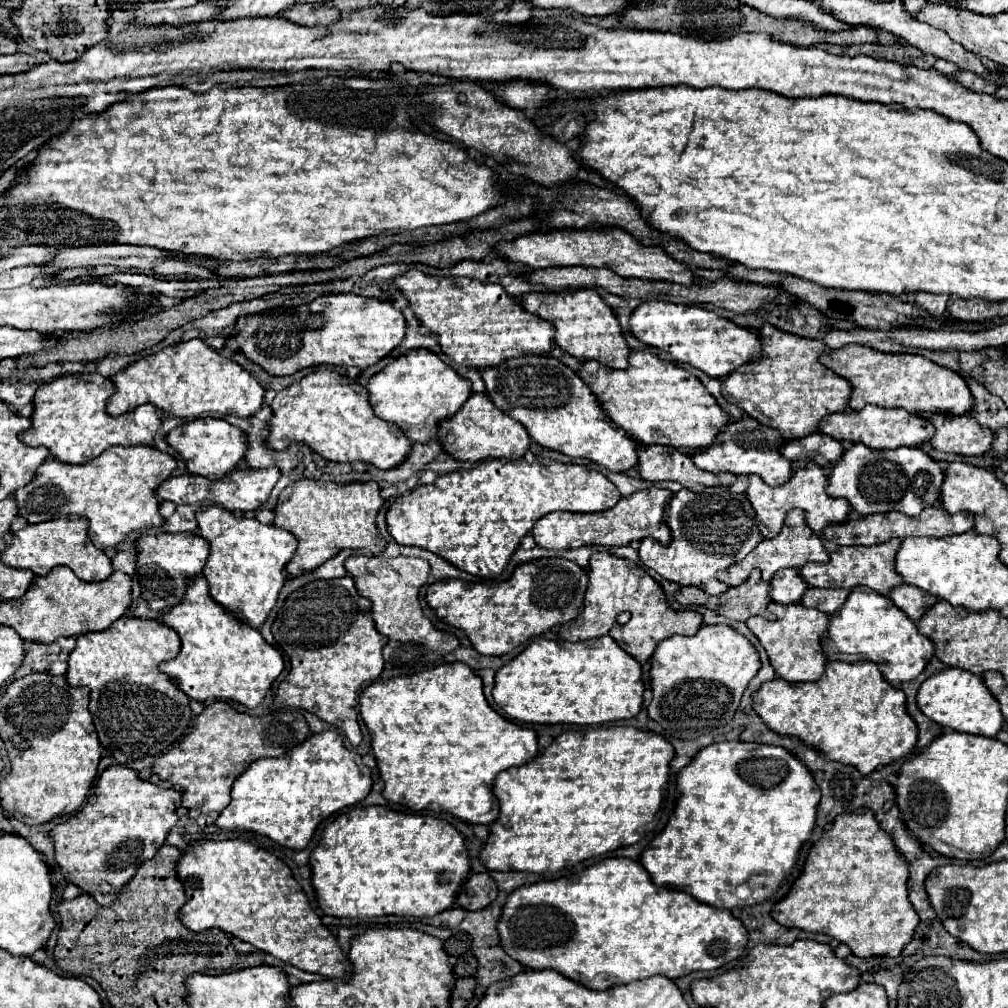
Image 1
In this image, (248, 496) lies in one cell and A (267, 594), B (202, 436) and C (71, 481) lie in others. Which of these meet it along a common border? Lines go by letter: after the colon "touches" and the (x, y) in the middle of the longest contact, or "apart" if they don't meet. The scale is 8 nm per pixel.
A: touches (222, 507)
B: touches (208, 477)
C: touches (159, 485)

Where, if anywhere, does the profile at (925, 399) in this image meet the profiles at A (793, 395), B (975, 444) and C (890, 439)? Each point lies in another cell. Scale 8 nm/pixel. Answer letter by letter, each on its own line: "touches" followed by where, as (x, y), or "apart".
A: touches (837, 375)
B: touches (949, 413)
C: touches (883, 407)

